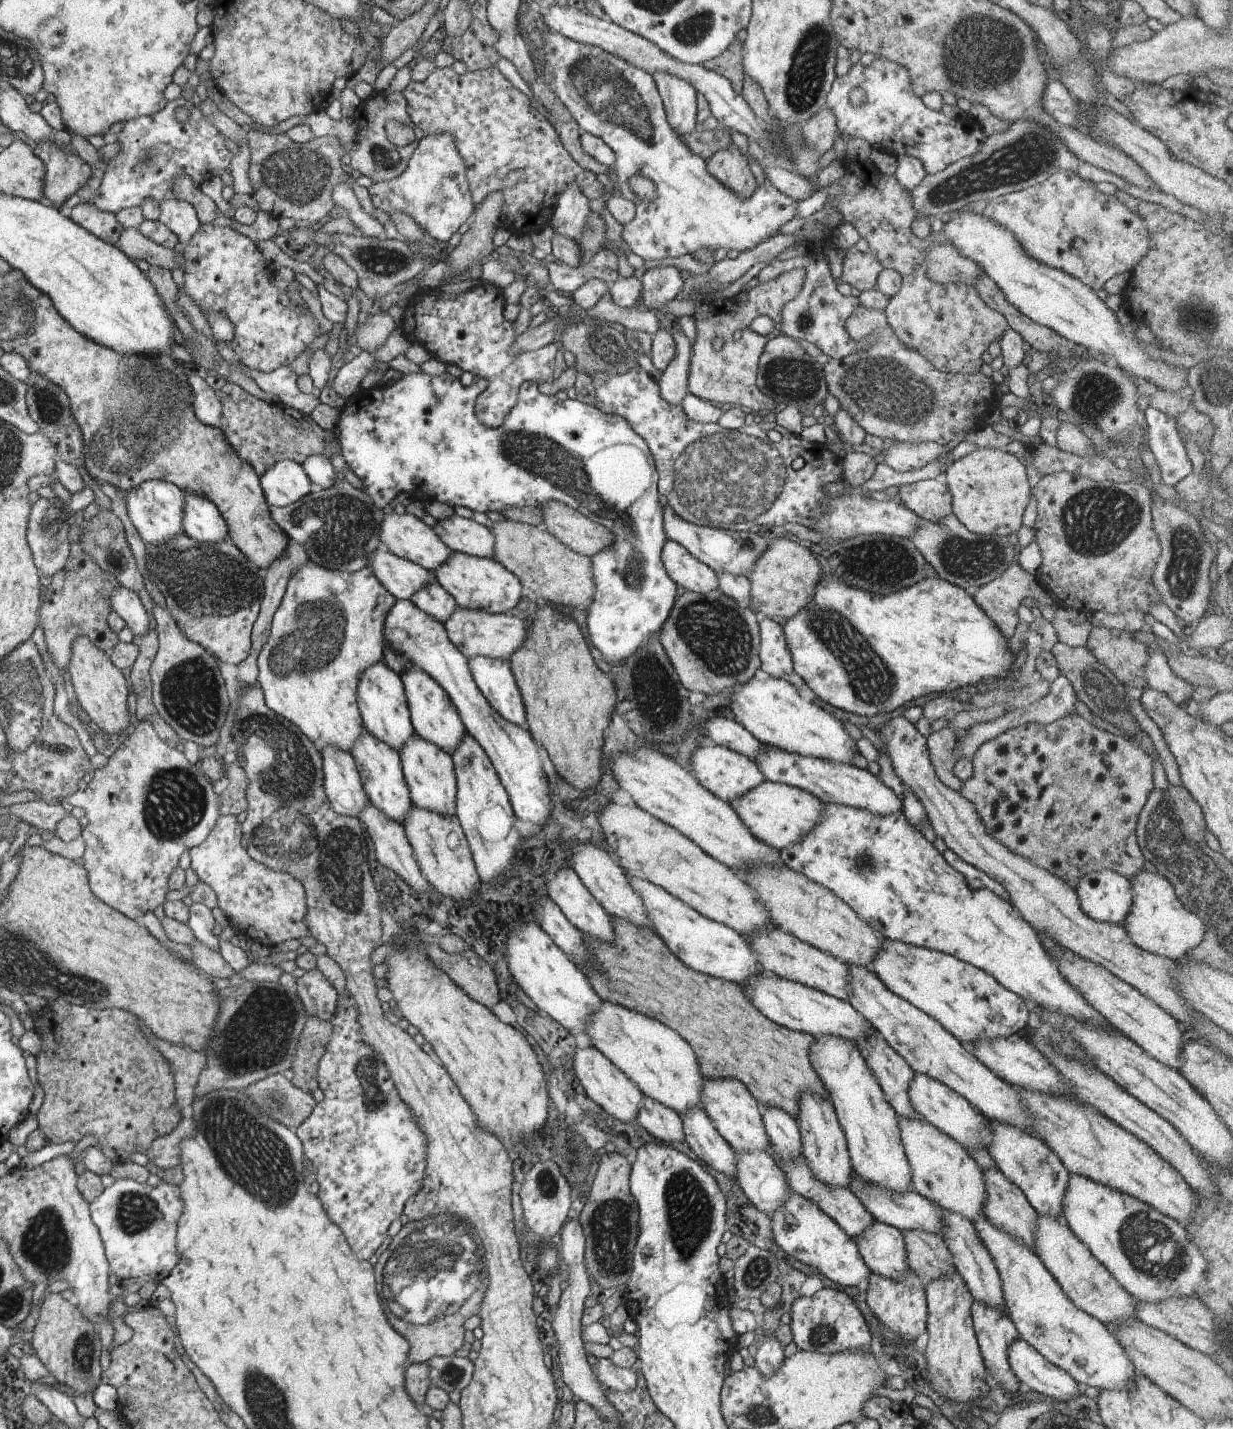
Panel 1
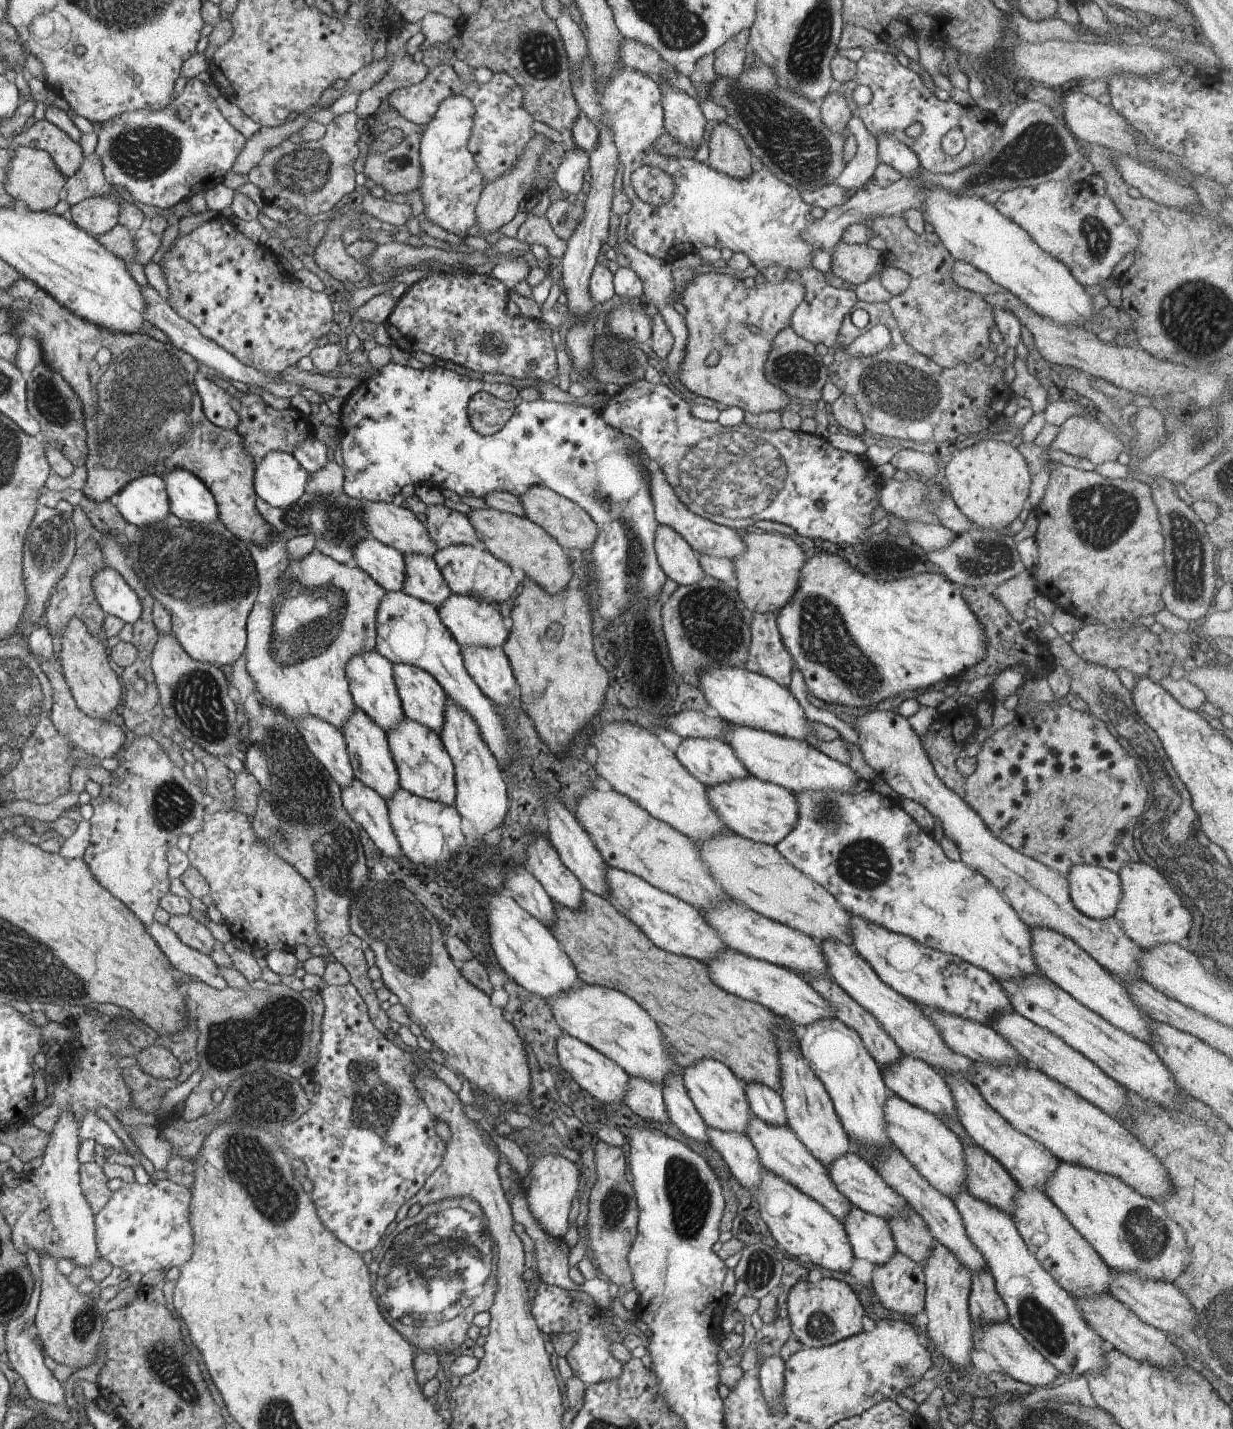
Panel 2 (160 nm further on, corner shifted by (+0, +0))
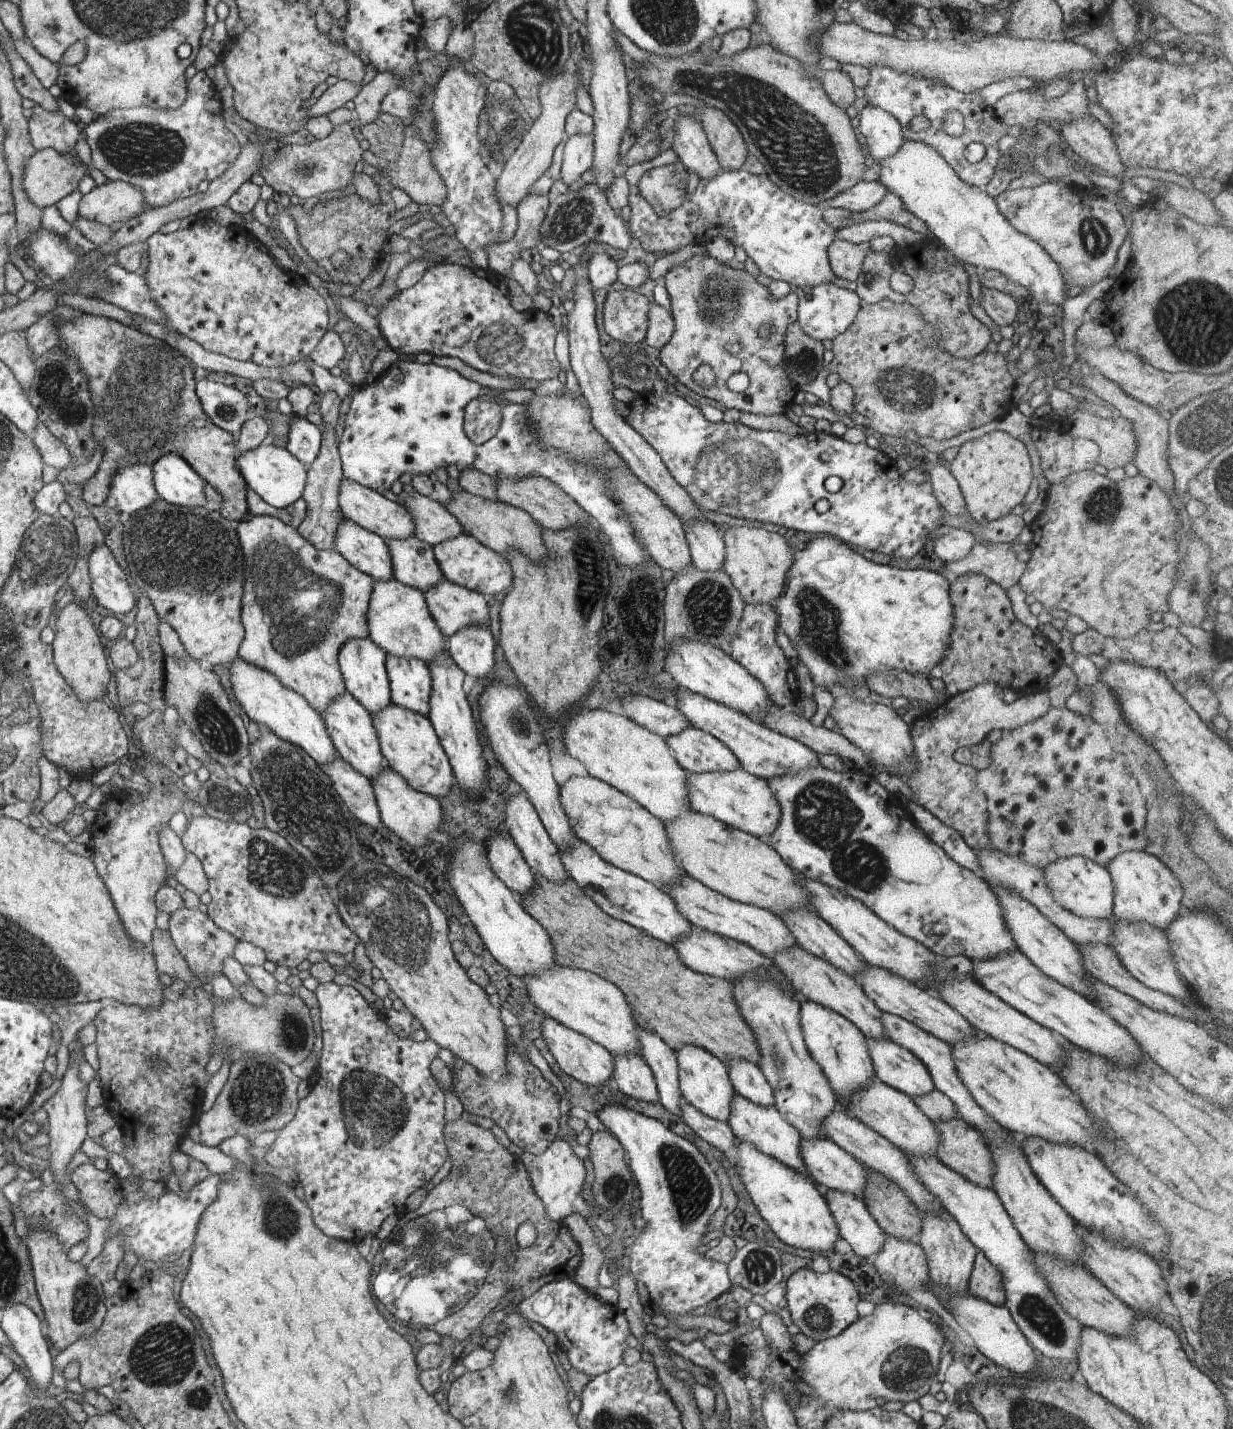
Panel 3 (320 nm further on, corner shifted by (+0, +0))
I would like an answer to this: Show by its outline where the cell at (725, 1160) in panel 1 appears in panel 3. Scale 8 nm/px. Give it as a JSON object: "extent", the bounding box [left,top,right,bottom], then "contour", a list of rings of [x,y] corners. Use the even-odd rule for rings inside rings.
{"extent":[637,1026,681,1117],"contour":[[[644,1026],[637,1028],[639,1054],[645,1060],[645,1063],[652,1069],[656,1084],[658,1087],[659,1102],[670,1112],[681,1117],[681,1090],[679,1087],[678,1063],[675,1052],[660,1038],[657,1032],[652,1032]]]}

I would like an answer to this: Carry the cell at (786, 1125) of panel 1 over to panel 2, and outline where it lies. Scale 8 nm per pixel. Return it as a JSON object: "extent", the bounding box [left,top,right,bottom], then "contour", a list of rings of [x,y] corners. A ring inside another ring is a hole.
{"extent":[745,1083,787,1125],"contour":[[[760,1083],[745,1084],[745,1093],[752,1114],[771,1125],[787,1125],[781,1094]]]}

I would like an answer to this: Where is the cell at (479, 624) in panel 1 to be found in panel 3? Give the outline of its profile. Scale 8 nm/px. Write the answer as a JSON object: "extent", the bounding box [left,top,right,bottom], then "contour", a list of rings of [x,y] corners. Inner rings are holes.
{"extent":[424,578,489,638],"contour":[[[446,578],[425,590],[424,598],[446,638],[450,638],[458,629],[489,623],[488,597]]]}

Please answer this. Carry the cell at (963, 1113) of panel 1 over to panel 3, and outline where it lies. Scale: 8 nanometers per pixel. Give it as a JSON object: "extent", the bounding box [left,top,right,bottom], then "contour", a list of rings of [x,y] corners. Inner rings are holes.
{"extent":[867,1039,932,1098],"contour":[[[867,1039],[875,1076],[910,1098],[932,1093],[932,1077],[924,1063],[913,1052],[893,1040]]]}

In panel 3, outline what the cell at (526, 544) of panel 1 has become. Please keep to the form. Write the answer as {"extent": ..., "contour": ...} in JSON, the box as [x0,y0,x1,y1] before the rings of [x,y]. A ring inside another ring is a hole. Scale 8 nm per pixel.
{"extent":[443,489,546,563],"contour":[[[464,489],[461,492],[452,492],[449,502],[443,504],[463,526],[464,532],[472,535],[484,546],[495,550],[498,554],[507,556],[510,549],[518,549],[531,561],[537,563],[546,553],[542,540],[541,526],[527,512],[510,506],[500,500],[488,500]]]}

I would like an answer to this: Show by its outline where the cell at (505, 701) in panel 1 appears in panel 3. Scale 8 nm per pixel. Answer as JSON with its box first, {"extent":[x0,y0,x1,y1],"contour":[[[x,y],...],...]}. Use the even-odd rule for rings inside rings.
{"extent":[447,623,501,684],"contour":[[[478,623],[458,629],[447,638],[447,651],[465,674],[484,684],[501,673],[494,659],[496,644],[489,623]]]}

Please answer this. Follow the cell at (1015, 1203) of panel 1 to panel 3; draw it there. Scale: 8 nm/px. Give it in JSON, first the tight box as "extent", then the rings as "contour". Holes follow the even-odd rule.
{"extent":[935,1116,993,1189],"contour":[[[956,1116],[946,1122],[935,1122],[935,1129],[939,1133],[939,1143],[936,1156],[946,1166],[953,1168],[958,1174],[965,1176],[970,1182],[992,1189],[993,1179],[993,1158],[988,1144],[981,1134],[965,1120]]]}

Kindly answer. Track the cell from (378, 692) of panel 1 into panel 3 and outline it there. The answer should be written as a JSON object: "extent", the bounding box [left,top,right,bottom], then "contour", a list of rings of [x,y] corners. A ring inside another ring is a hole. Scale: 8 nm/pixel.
{"extent":[338,637,392,714],"contour":[[[369,637],[346,640],[338,653],[339,667],[344,677],[346,690],[365,705],[371,714],[381,711],[392,703],[388,669],[385,667],[387,658],[388,654],[385,650]]]}

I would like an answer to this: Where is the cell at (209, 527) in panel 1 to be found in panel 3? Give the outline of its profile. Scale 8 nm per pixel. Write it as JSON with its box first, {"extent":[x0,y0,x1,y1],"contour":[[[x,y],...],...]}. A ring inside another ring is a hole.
{"extent":[152,453,208,508],"contour":[[[166,453],[152,465],[159,498],[188,508],[208,506],[205,481],[184,457]]]}

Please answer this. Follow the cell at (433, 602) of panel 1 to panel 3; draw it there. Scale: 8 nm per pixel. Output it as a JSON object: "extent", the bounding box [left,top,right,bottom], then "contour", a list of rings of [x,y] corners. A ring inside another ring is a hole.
{"extent":[388,535,444,589],"contour":[[[416,535],[388,539],[393,557],[393,576],[402,584],[420,589],[432,588],[444,578],[433,547]]]}

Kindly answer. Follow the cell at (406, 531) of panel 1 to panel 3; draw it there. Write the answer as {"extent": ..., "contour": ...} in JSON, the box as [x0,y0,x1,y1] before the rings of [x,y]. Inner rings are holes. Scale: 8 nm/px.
{"extent":[338,477,416,541],"contour":[[[344,477],[339,484],[338,498],[339,510],[344,518],[375,532],[387,541],[389,538],[403,539],[414,535],[416,525],[410,512],[402,504],[384,497],[376,489],[368,488],[366,485]]]}

